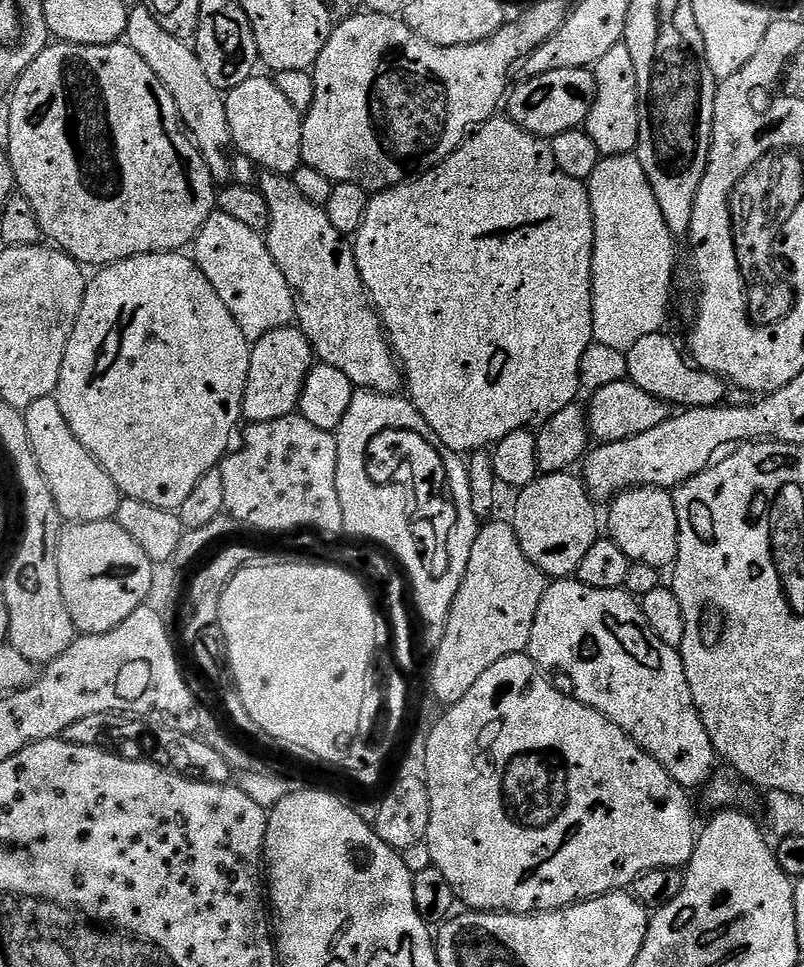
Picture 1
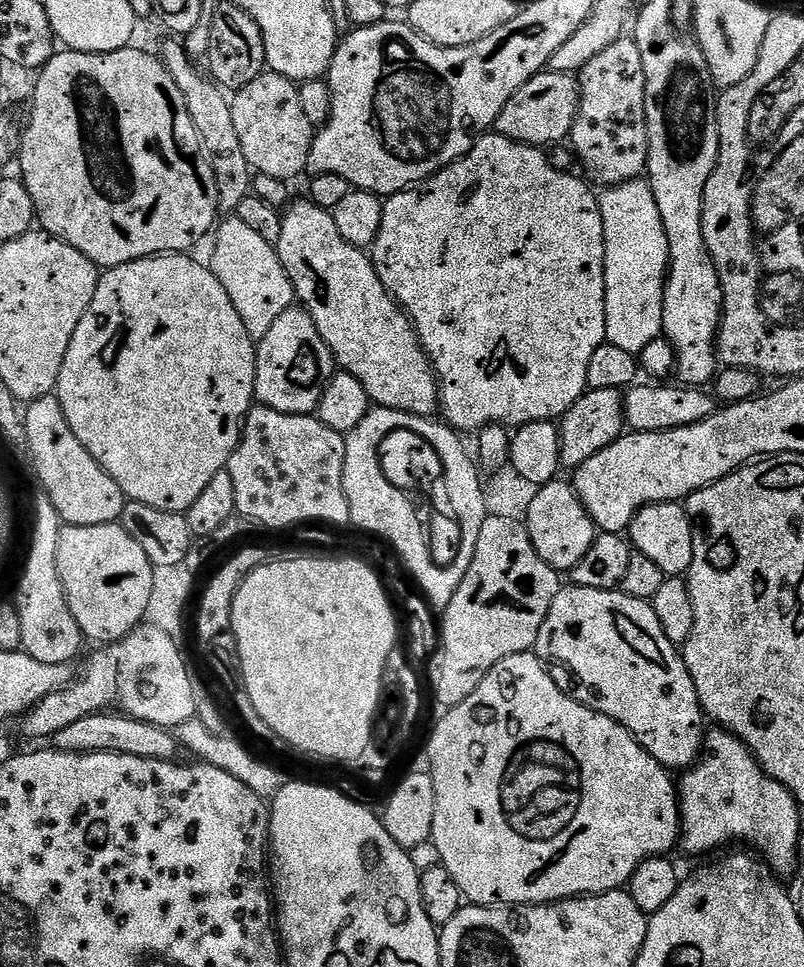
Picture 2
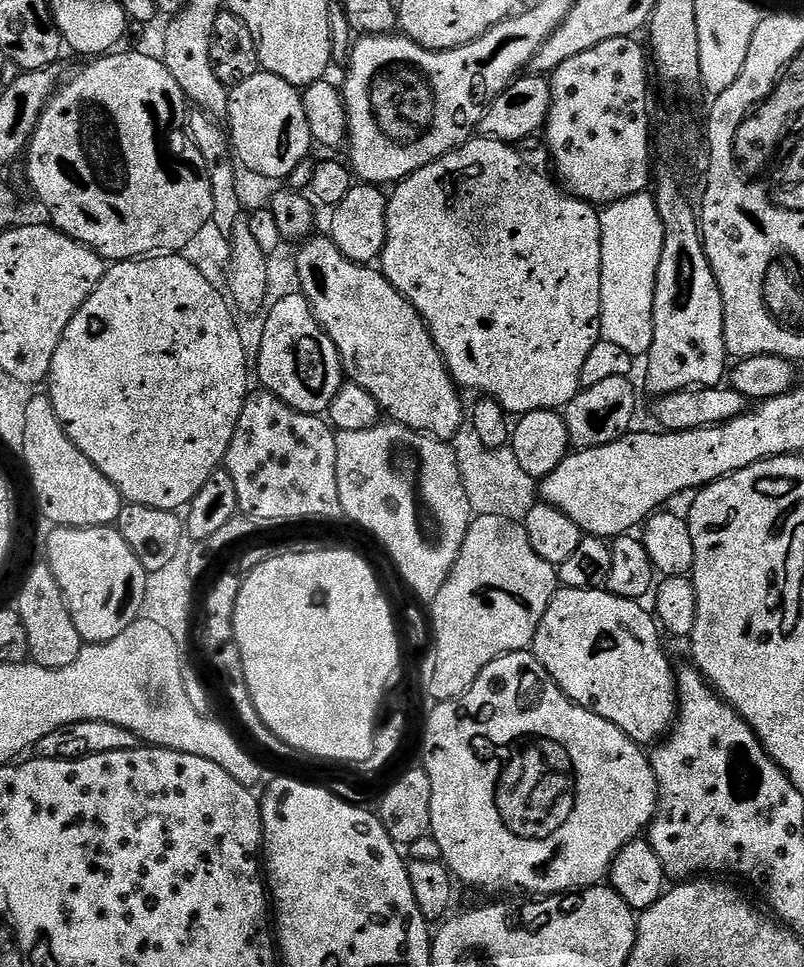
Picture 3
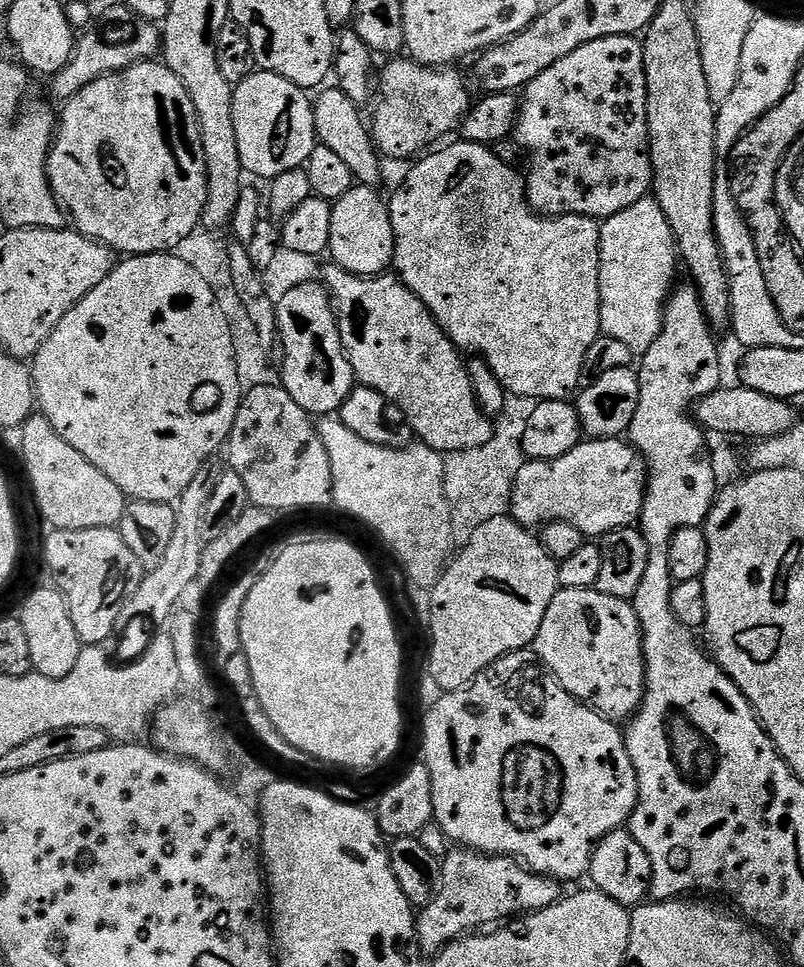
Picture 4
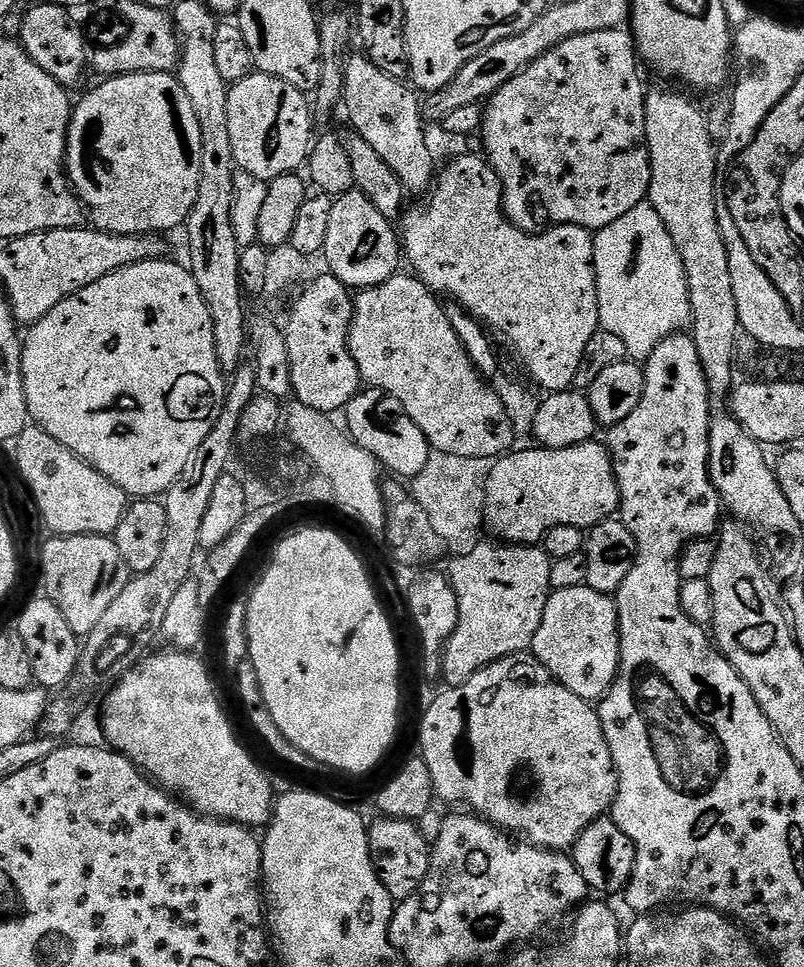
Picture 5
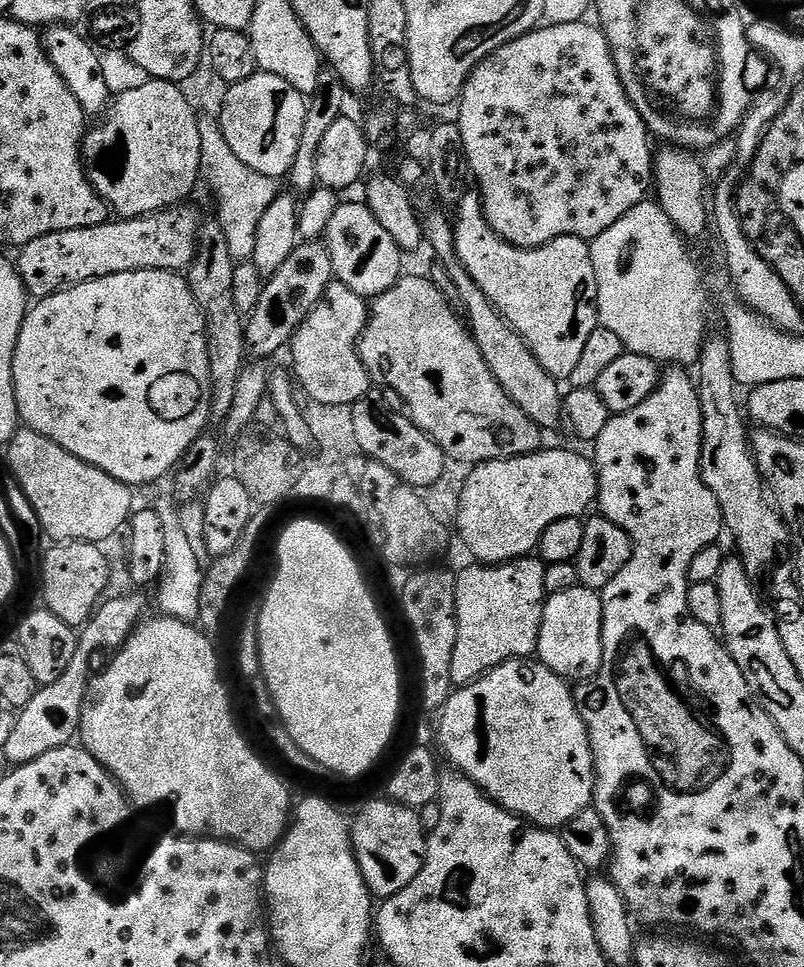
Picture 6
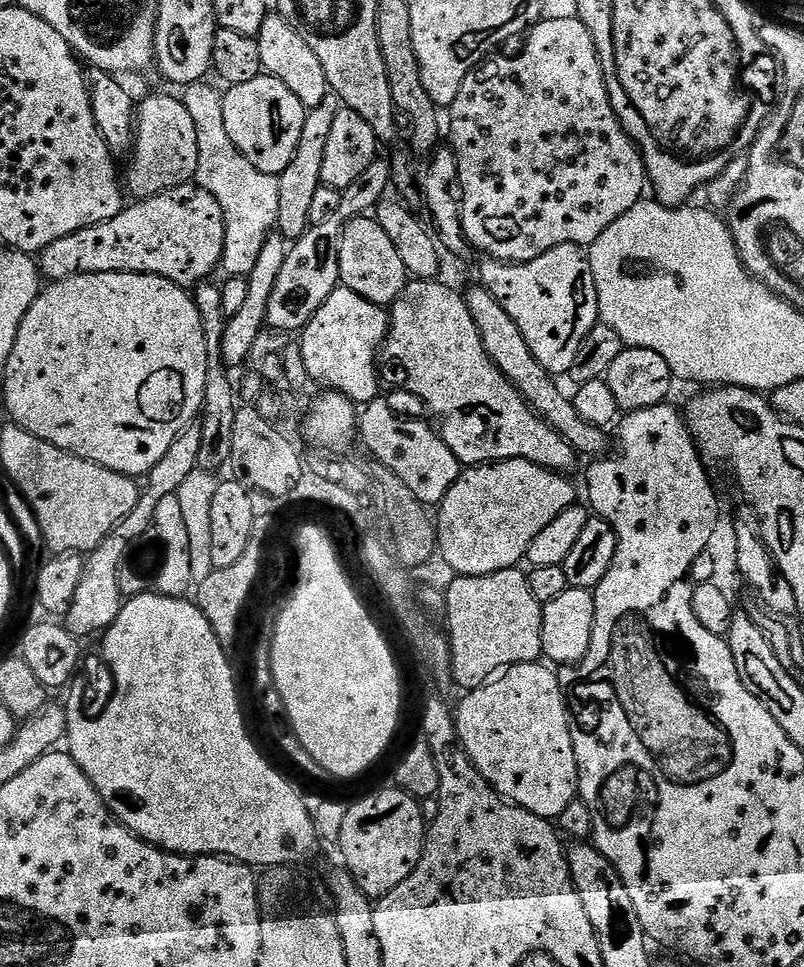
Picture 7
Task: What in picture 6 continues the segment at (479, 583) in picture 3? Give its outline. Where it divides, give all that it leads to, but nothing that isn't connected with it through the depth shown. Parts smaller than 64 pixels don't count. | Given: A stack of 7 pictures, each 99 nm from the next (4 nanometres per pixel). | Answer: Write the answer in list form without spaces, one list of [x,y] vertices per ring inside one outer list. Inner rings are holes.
[[[525,558],[511,564],[472,566],[456,577],[458,646],[454,646],[452,683],[472,684],[507,660],[528,658],[536,652],[546,593],[543,560]]]

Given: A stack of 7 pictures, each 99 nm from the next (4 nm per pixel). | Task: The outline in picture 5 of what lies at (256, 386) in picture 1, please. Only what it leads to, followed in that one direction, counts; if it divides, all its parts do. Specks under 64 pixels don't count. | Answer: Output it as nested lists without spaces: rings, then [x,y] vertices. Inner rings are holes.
[[[331,274],[309,280],[303,288],[304,293],[292,304],[288,325],[285,323],[282,328],[289,348],[291,395],[310,406],[310,410],[336,414],[362,388],[360,371],[348,349],[354,296],[342,281]]]

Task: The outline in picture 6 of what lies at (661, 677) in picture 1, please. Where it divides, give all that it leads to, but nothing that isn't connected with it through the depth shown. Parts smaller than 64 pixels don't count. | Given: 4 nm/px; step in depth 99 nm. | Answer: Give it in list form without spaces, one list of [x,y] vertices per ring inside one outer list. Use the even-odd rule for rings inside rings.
[[[575,587],[553,592],[545,599],[542,626],[538,638],[539,663],[546,665],[565,682],[593,680],[602,666],[602,618],[604,603],[595,588]]]

